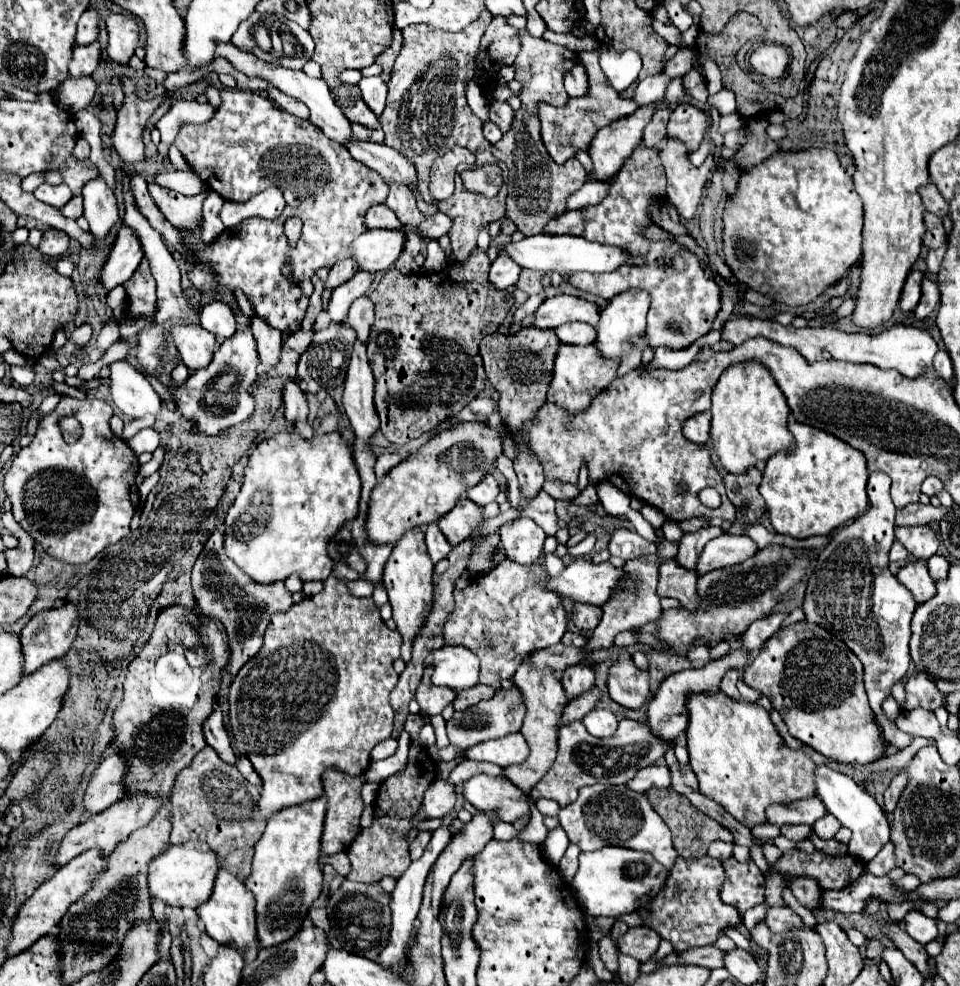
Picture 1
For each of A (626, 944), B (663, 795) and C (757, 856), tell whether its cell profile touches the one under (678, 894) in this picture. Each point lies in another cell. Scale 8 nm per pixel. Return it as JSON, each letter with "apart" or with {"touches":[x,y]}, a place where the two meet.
{"A":{"touches":[654,931]},"B":{"touches":[691,859]},"C":"apart"}

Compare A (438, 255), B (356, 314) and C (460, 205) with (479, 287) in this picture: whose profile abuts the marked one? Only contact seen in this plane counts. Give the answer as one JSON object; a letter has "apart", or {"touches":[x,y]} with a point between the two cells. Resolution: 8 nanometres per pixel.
{"A":{"touches":[435,271]},"B":{"touches":[374,317]},"C":{"touches":[466,258]}}

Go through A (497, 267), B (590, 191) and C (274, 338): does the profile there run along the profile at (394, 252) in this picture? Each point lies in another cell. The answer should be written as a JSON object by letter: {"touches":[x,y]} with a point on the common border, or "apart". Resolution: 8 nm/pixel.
{"A":"apart","B":"apart","C":"apart"}

